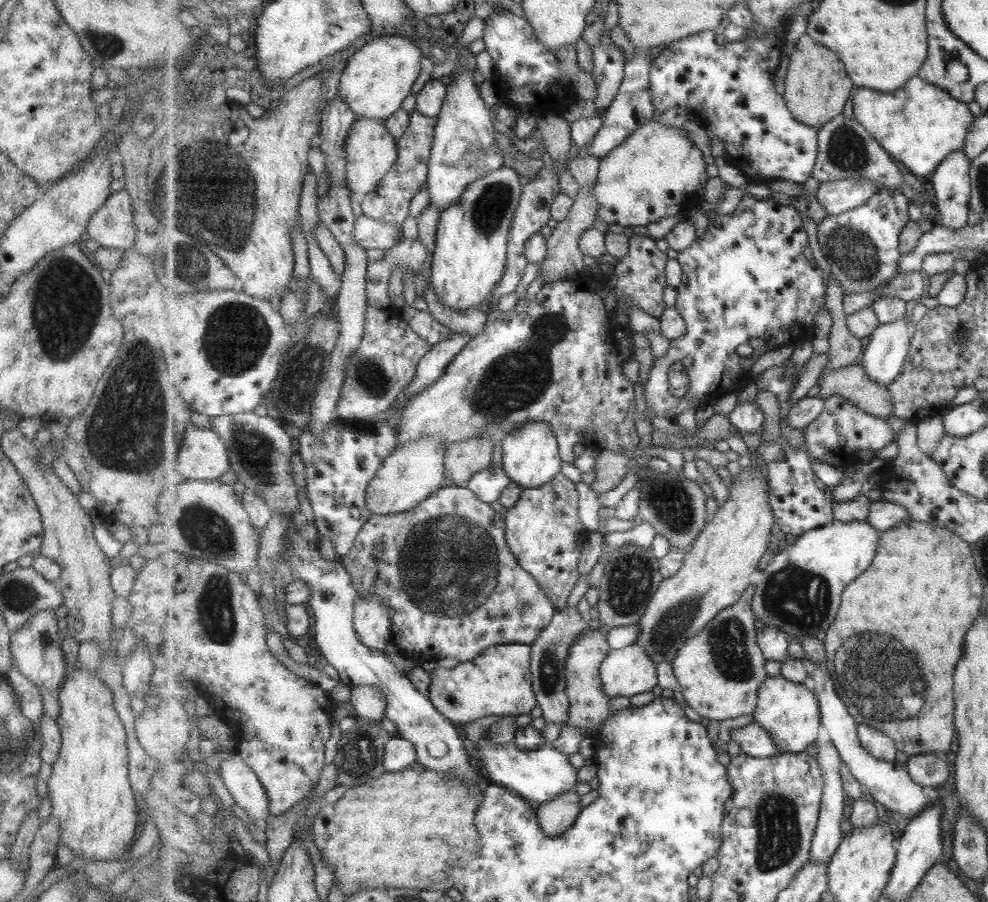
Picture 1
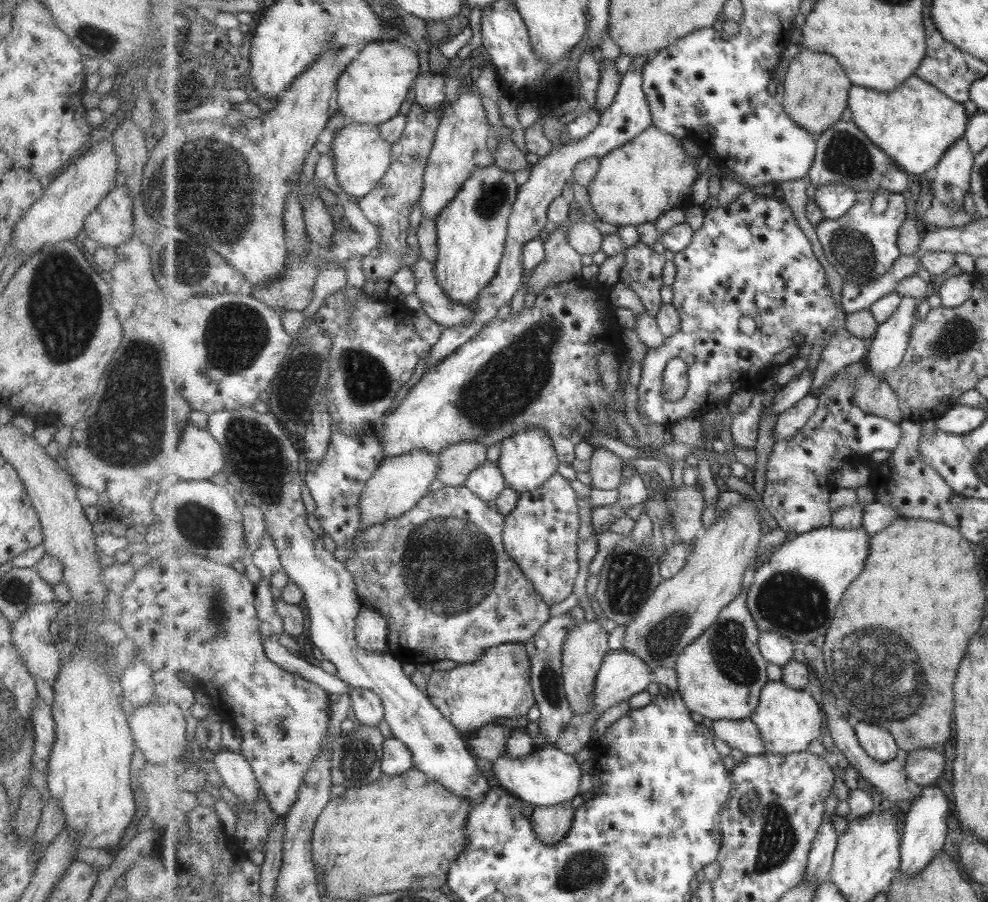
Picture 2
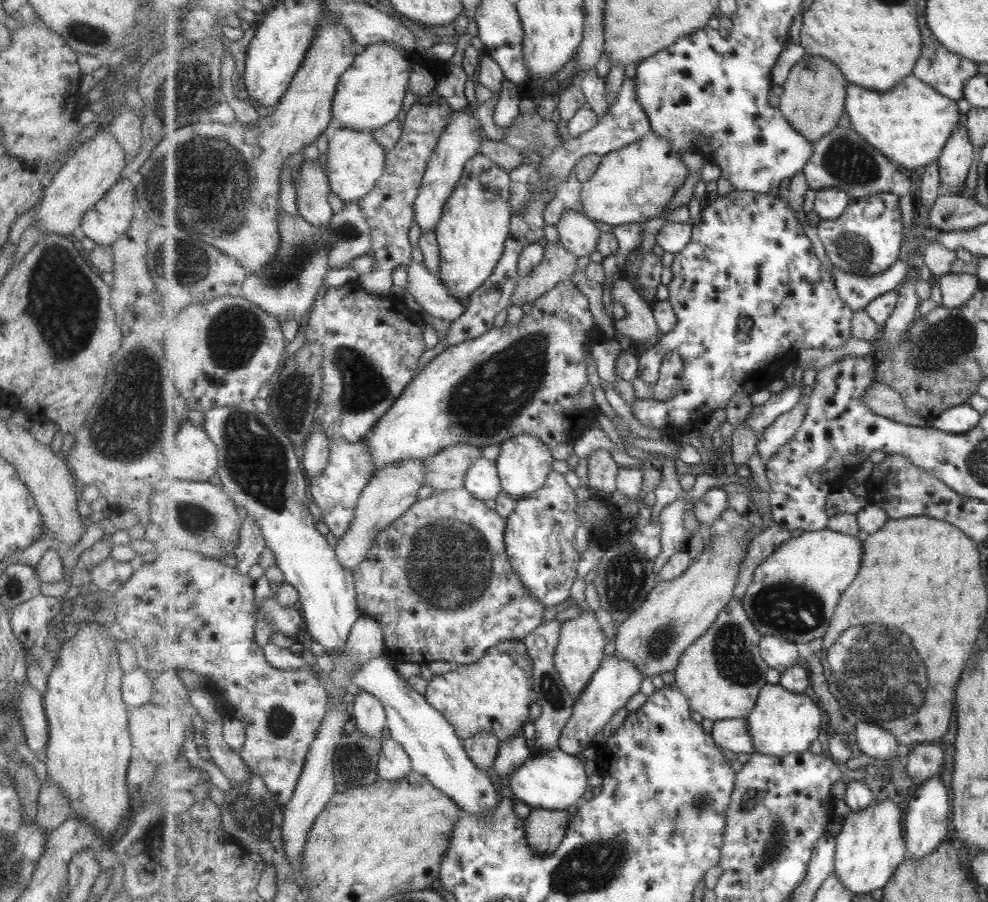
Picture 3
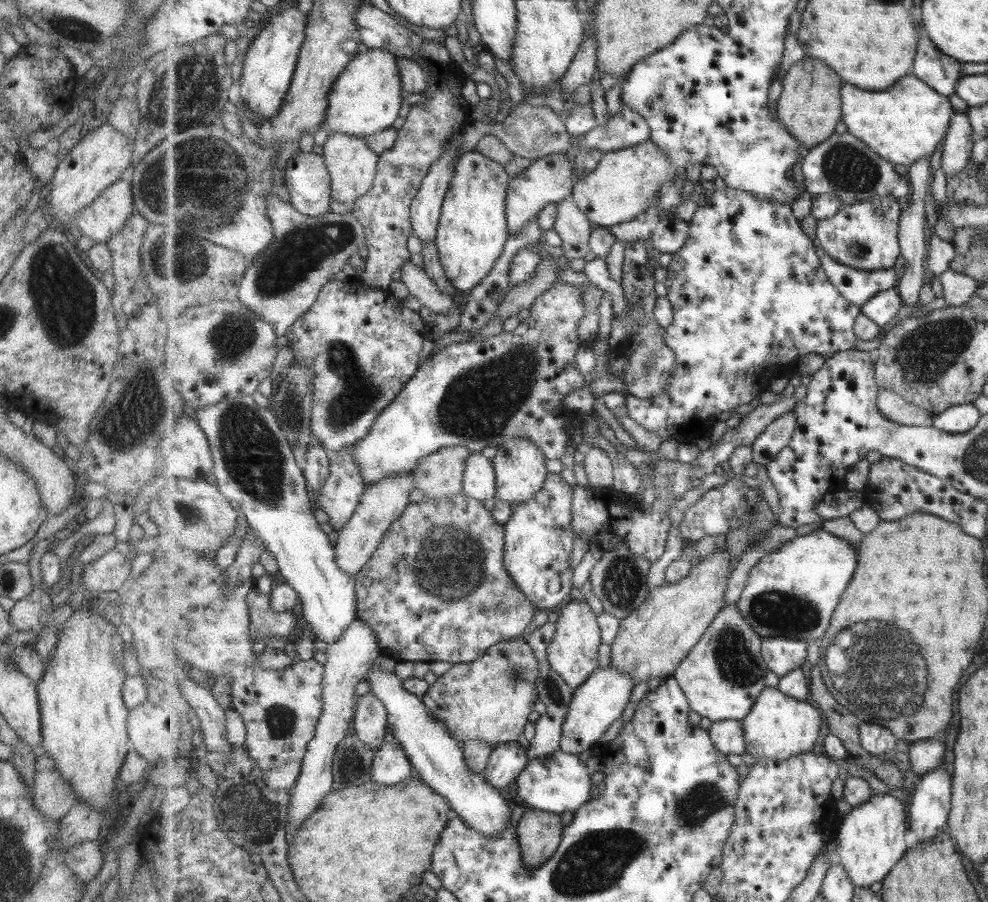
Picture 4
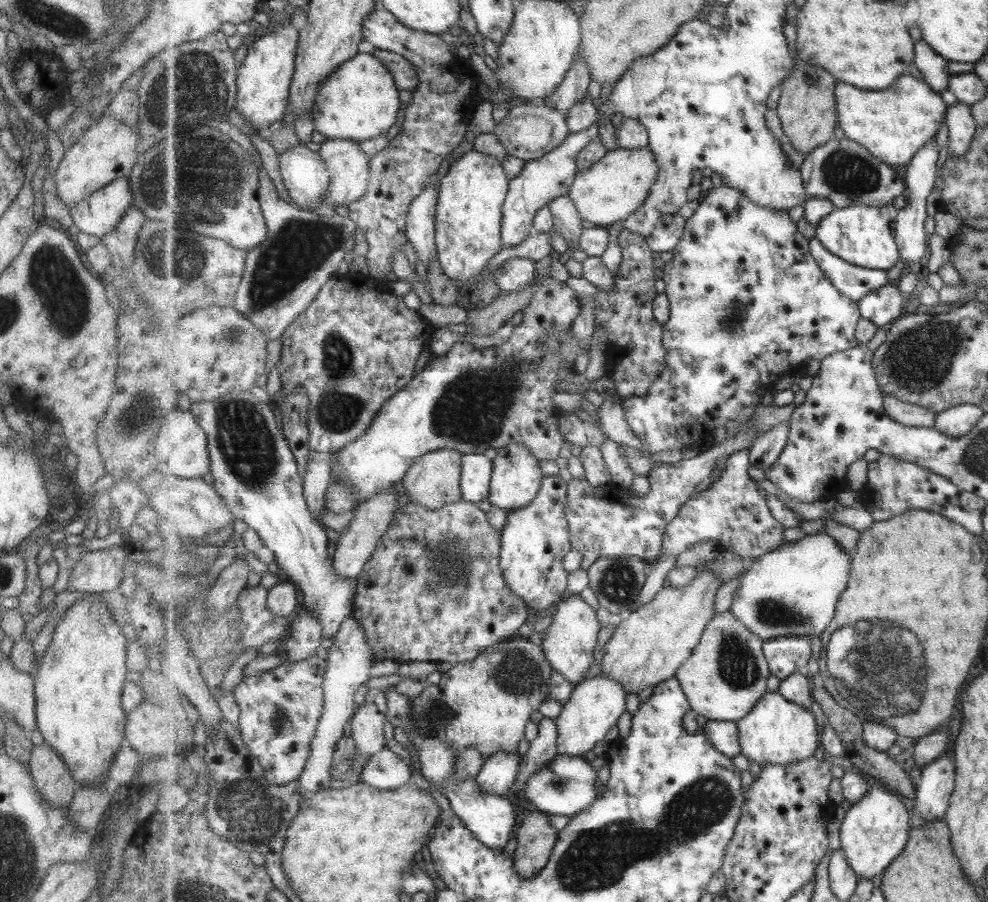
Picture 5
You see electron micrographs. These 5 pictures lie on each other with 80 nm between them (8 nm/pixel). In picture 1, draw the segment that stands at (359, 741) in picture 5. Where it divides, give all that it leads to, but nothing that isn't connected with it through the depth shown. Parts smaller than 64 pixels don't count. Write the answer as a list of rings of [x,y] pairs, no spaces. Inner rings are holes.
[[[352,687],[349,700],[359,719],[364,721],[379,722],[387,715],[388,698],[380,688]]]

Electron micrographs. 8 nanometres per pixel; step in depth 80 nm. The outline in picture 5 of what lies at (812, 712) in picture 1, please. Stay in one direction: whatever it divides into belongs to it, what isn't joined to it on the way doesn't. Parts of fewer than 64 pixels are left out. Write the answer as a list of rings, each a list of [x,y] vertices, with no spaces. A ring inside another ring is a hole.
[[[768,691],[757,706],[738,722],[742,755],[760,766],[795,764],[815,756],[822,738],[811,711],[795,702],[789,702],[780,692]]]

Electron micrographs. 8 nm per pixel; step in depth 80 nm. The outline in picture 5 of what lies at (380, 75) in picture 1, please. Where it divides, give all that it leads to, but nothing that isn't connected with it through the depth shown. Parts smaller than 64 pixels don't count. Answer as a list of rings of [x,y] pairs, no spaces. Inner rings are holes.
[[[360,53],[356,58],[339,66],[321,84],[317,105],[312,110],[316,130],[327,139],[344,138],[359,142],[387,134],[399,116],[399,91],[389,67],[385,67],[385,63],[377,55]]]

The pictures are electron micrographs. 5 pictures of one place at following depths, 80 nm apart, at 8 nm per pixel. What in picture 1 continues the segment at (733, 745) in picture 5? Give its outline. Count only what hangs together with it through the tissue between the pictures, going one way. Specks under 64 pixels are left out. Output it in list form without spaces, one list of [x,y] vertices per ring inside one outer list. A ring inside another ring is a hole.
[[[755,721],[744,727],[732,728],[730,738],[740,745],[742,754],[747,753],[755,758],[767,758],[781,754],[778,744],[774,743],[771,735]]]

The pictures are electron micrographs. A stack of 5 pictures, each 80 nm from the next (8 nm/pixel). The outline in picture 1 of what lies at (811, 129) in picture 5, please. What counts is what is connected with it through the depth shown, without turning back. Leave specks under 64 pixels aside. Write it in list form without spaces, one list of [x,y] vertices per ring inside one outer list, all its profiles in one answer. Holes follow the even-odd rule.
[[[808,34],[800,37],[795,51],[790,55],[784,92],[785,101],[789,110],[797,119],[813,128],[823,128],[828,122],[843,114],[845,104],[852,99],[852,93],[857,88],[851,82],[851,78],[845,72],[845,64],[839,60],[839,56],[825,45],[817,43]]]

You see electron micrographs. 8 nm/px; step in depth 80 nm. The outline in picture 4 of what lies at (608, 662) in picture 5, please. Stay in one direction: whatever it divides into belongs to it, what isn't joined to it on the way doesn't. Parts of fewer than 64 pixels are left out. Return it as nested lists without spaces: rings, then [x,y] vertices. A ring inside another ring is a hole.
[[[726,549],[716,551],[701,559],[701,562],[689,573],[689,577],[675,583],[666,582],[663,586],[650,592],[649,598],[633,614],[619,622],[618,633],[610,645],[610,664],[617,670],[626,672],[634,682],[634,686],[642,682],[649,682],[653,678],[662,680],[673,677],[677,667],[697,647],[713,620],[726,607],[725,589],[733,571],[731,556]]]

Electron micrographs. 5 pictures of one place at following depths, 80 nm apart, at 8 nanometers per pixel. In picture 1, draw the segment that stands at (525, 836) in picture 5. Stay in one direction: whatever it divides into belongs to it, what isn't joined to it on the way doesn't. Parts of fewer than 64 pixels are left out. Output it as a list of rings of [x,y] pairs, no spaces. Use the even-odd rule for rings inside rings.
[[[573,790],[540,805],[536,810],[540,829],[551,838],[565,834],[576,824],[577,817],[583,810],[583,807],[579,806],[579,797],[576,790]]]

